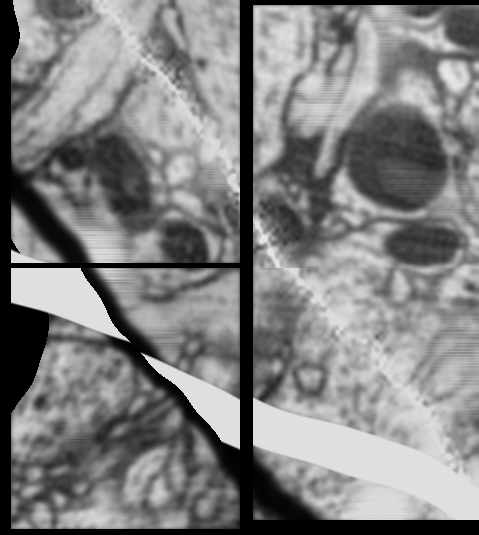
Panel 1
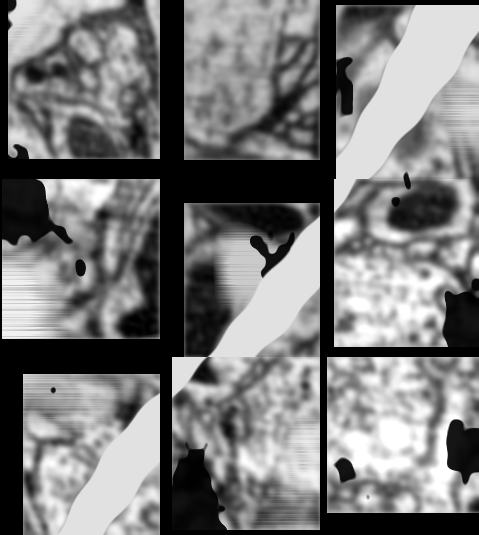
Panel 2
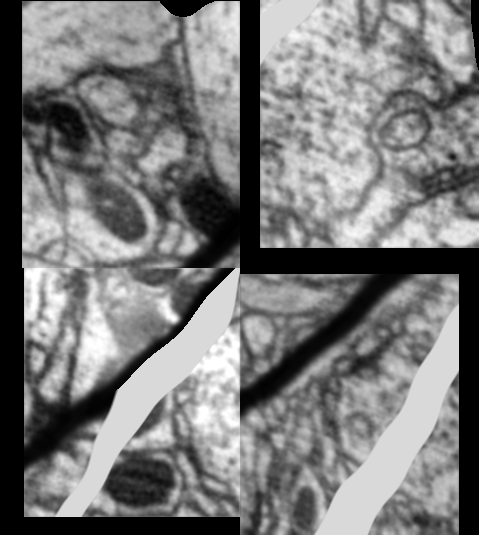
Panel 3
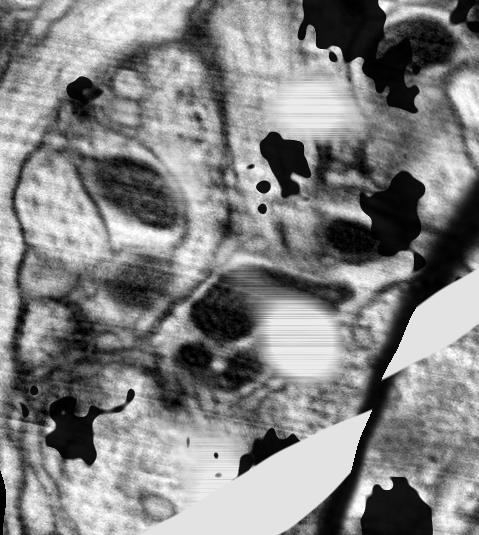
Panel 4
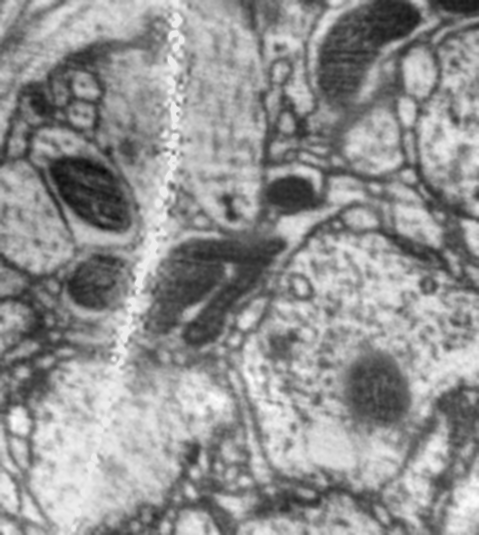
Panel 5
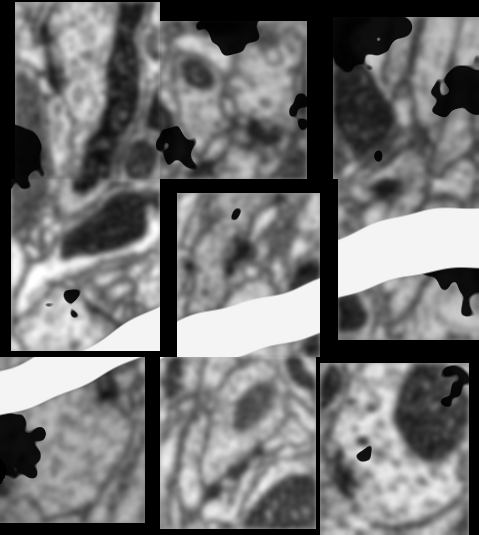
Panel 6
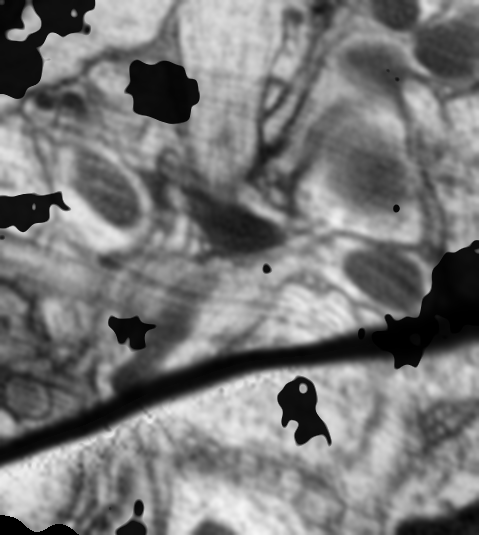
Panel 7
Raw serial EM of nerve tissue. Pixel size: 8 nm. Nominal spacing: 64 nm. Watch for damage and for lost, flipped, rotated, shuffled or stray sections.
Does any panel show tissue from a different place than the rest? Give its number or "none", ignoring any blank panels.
6

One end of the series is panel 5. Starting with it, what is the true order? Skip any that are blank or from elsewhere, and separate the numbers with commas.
5, 4, 2, 7, 3, 1

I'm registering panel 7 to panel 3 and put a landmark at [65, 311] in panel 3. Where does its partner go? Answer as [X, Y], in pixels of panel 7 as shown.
[306, 44]

